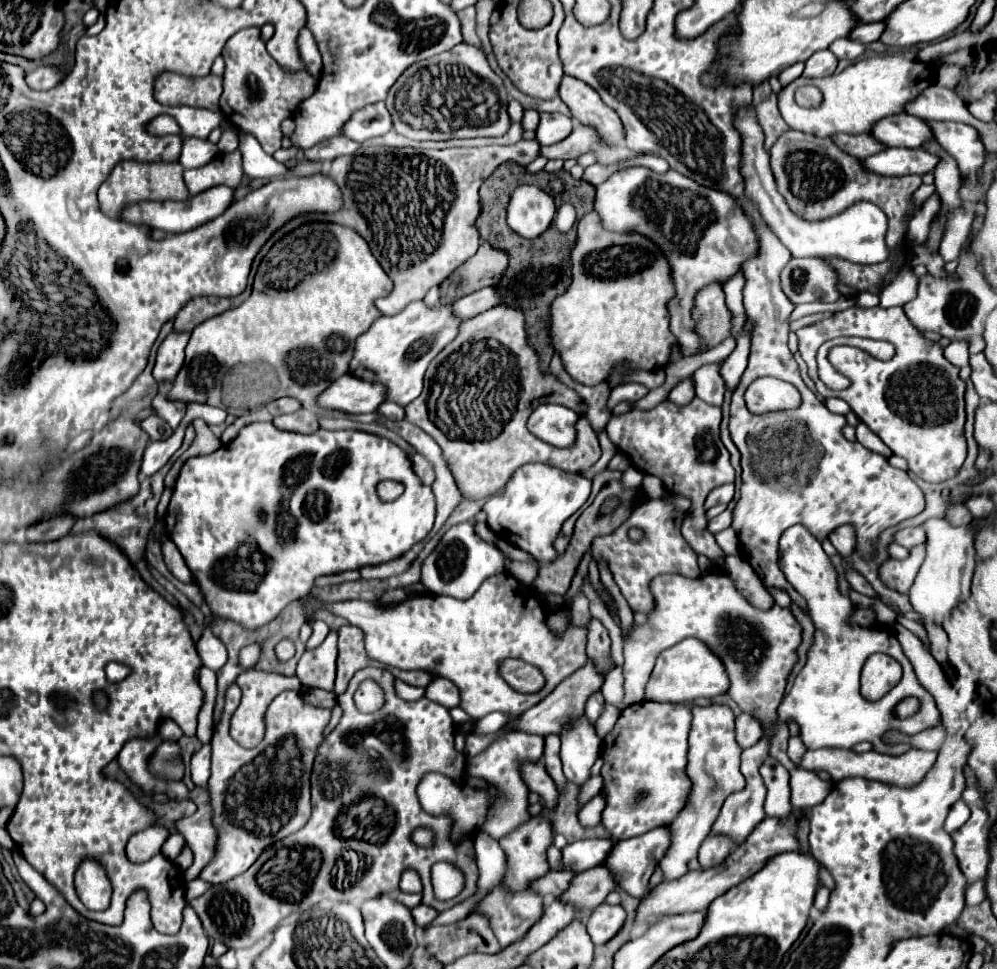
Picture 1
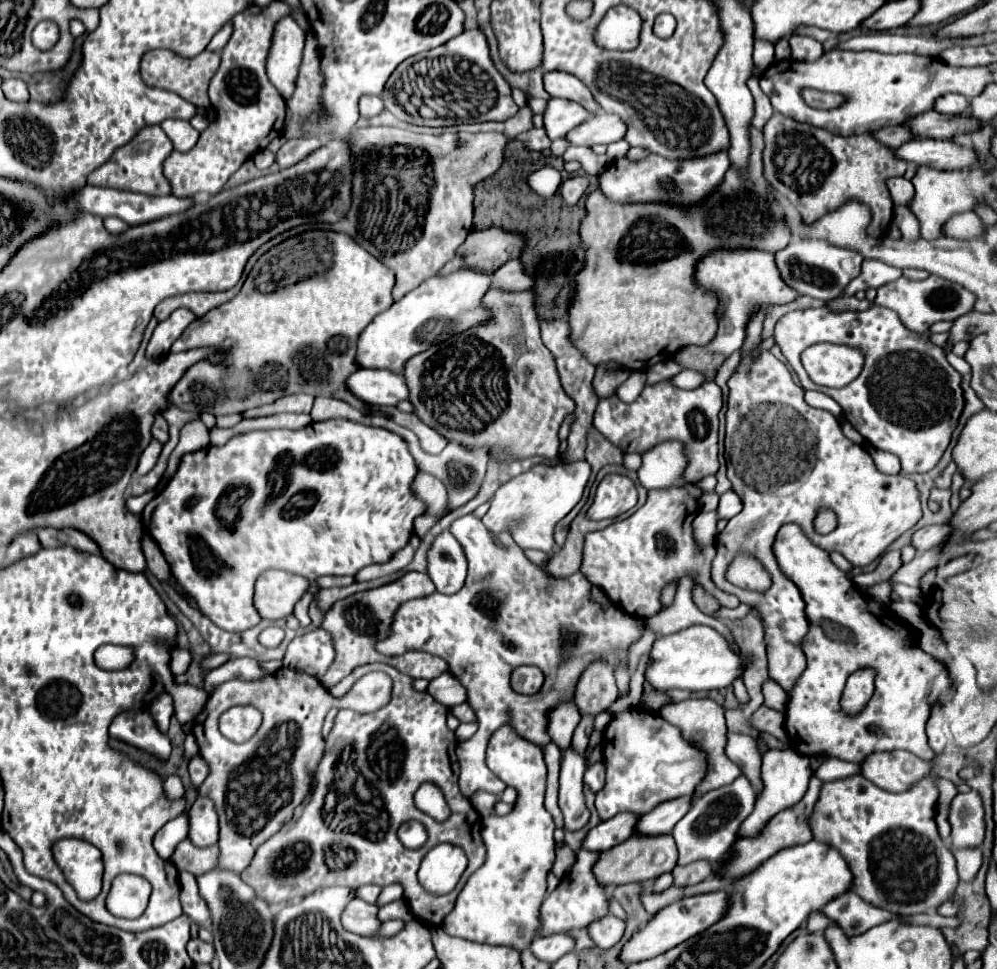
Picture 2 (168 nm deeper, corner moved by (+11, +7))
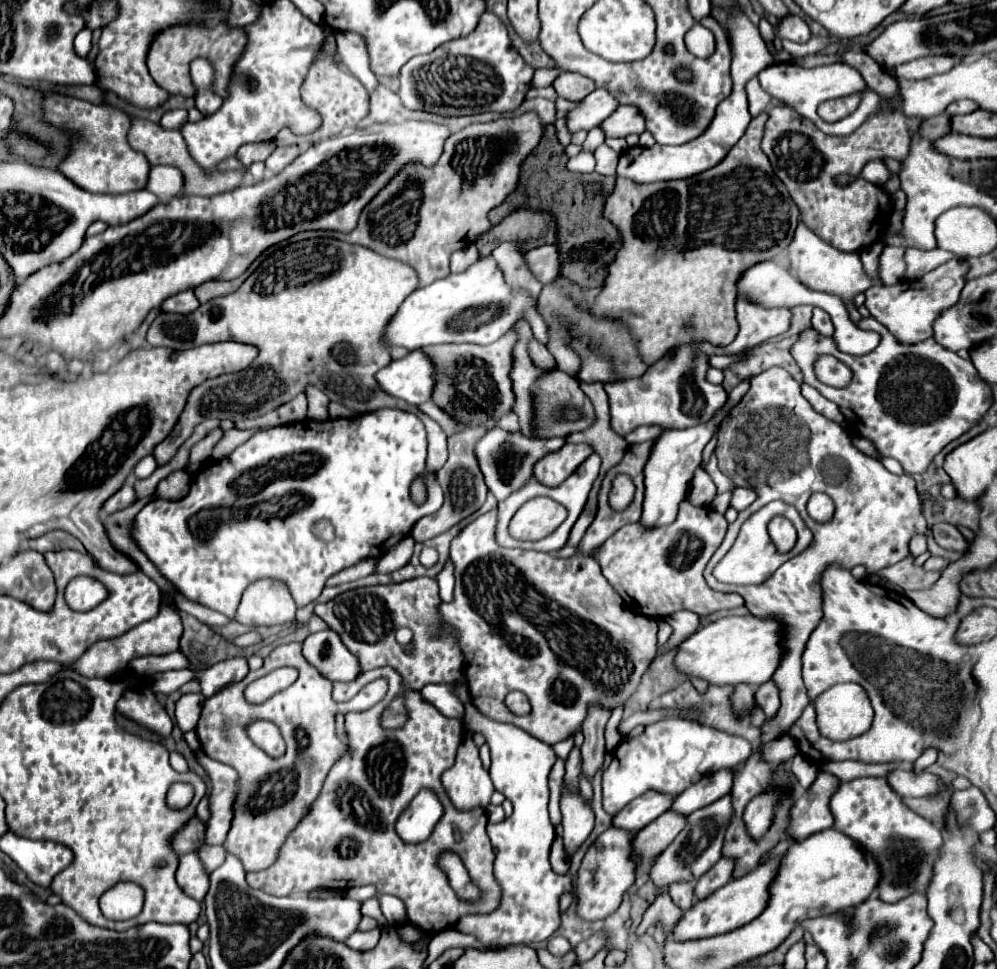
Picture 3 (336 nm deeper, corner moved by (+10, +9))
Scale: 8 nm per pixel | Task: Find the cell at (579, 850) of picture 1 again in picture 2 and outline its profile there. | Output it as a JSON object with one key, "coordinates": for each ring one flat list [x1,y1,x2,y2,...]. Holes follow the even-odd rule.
{"coordinates":[[619,813,613,819,603,821,597,827,593,827,587,833,587,837,583,839,581,847,589,849,593,853,603,853,603,851,619,845,621,841,629,839,633,835,637,819,639,817,633,813]]}

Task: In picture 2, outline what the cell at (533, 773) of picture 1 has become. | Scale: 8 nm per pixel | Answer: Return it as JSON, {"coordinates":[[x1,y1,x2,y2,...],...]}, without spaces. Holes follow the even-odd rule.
{"coordinates":[[507,725,491,735,487,765,501,781,515,787,519,797,509,815,483,819,481,837,487,847,487,859,469,877,453,911,445,917,443,927,445,933,455,937,509,945,523,951,539,935,539,907,547,891,547,871,555,861,555,825,543,805,547,767,541,747,517,737]]}

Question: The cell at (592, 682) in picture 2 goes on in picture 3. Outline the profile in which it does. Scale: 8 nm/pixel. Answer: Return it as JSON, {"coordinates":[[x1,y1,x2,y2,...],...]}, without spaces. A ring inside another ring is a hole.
{"coordinates":[[592,705,588,709,588,717,582,725,582,733,584,733,584,745,580,747,582,751,582,775,592,781,592,777,596,775,596,771,600,771,602,763,604,763,604,725,610,717,610,711,606,707,598,707]]}

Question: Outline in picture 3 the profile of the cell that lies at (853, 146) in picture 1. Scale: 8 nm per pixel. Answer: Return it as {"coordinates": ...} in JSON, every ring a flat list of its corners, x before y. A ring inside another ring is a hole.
{"coordinates":[[942,113,942,115,934,115,934,117,930,117,930,119,922,121,918,135,926,137,926,139,930,139,930,141,940,139,940,137,944,137,944,135,948,135,948,133,952,131,952,129,950,129,950,119,952,119,952,117,950,117,948,113]]}

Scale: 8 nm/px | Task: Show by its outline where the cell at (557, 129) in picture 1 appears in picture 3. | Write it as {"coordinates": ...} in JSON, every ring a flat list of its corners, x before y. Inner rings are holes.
{"coordinates":[[598,87,586,99,580,101,580,107,572,109,568,115,568,129,576,133,578,129,592,129,598,127,604,119,608,119,618,107,616,97,608,91]]}

